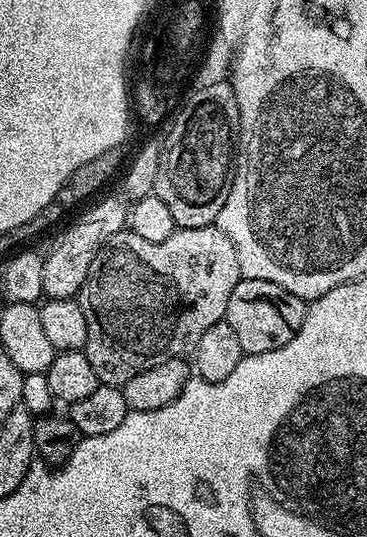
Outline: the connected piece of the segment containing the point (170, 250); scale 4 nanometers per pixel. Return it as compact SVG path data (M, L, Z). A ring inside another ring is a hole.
M219 227L178 229L163 243L150 243L128 231L110 237L97 250L95 259L91 259L87 279L83 279L83 287L75 298L87 318L87 343L83 351L98 382L123 387L131 375L139 375L139 371L155 363L192 354L203 331L223 320L227 299L231 299L231 291L242 279L239 255L235 255L231 239Z

